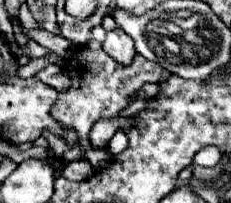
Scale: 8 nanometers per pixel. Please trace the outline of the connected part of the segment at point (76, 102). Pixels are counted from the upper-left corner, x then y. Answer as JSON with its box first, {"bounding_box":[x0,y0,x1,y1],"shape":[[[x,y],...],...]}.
{"bounding_box":[43,41,171,159],"shape":[[[89,41],[87,45],[83,45],[73,59],[69,59],[63,65],[65,73],[71,79],[71,87],[65,91],[59,91],[59,97],[55,101],[55,105],[51,107],[51,117],[57,119],[59,123],[65,123],[65,127],[75,127],[75,131],[81,137],[81,147],[71,149],[63,143],[63,139],[59,139],[57,135],[51,135],[49,131],[43,131],[43,137],[49,141],[49,149],[55,157],[59,159],[79,159],[83,155],[85,149],[93,149],[91,141],[89,141],[89,131],[91,127],[101,121],[101,119],[117,119],[119,113],[137,99],[137,91],[145,85],[145,83],[157,83],[157,81],[165,81],[171,77],[171,73],[163,67],[159,67],[159,63],[143,59],[143,55],[135,55],[131,65],[121,65],[115,59],[111,59],[99,41]]]}

